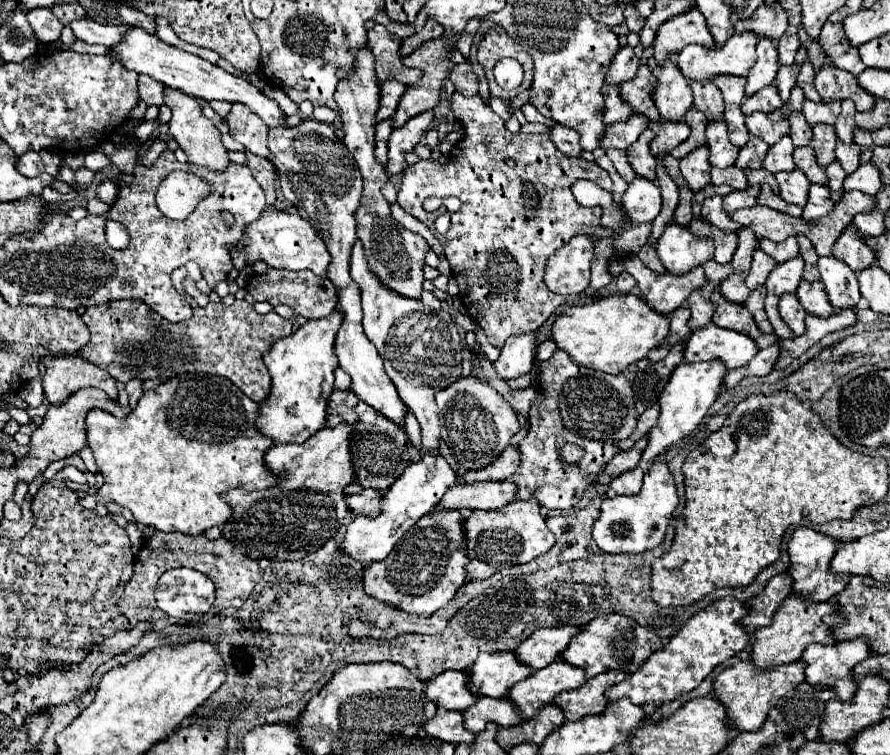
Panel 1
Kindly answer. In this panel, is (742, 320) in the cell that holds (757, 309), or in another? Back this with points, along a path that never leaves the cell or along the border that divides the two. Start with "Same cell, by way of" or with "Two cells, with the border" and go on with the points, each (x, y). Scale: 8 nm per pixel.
Two cells, with the border (743, 305), (750, 311), (758, 329), (762, 333), (772, 334), (773, 332)

